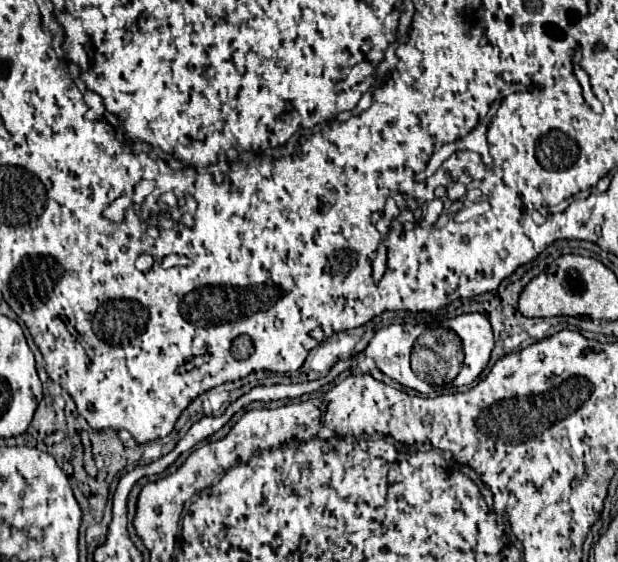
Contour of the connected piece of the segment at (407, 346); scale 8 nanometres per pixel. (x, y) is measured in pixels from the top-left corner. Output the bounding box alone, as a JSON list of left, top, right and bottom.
[364,324,430,394]

